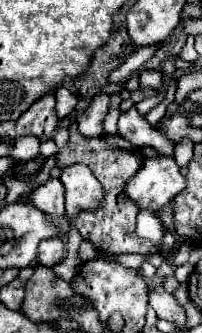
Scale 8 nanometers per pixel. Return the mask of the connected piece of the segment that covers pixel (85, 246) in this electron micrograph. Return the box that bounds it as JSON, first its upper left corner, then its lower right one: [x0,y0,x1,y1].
[78,239,99,262]

